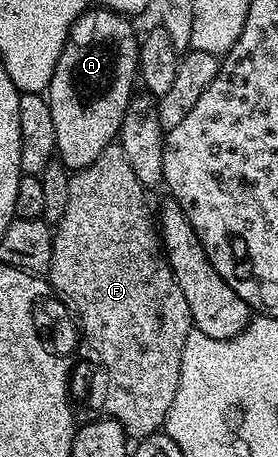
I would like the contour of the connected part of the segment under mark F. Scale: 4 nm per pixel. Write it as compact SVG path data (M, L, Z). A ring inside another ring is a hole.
M111 144L99 152L99 157L87 168L76 171L70 177L68 189L67 208L61 219L55 223L53 230L53 251L51 252L51 264L47 271L49 283L58 295L67 303L70 311L75 315L79 323L80 333L83 335L84 345L93 349L97 362L101 367L93 374L93 383L89 386L89 398L93 406L106 418L114 418L123 427L130 439L140 440L158 433L164 427L165 417L171 408L171 400L175 400L175 392L179 388L179 372L183 360L183 348L187 344L187 336L194 330L191 308L187 308L187 300L179 284L171 272L169 262L165 259L165 251L161 245L158 231L155 229L155 222L149 219L149 206L145 203L146 187L135 176L131 164L123 152L120 144Z

